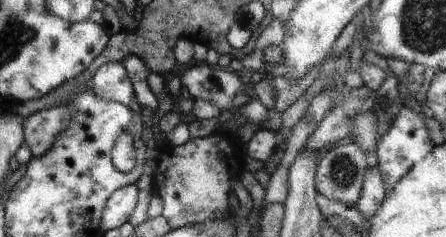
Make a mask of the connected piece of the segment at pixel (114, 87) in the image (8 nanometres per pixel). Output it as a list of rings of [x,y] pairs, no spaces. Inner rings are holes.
[[[122,60],[105,63],[93,77],[95,92],[105,100],[132,105],[137,102],[136,88],[128,64]]]

